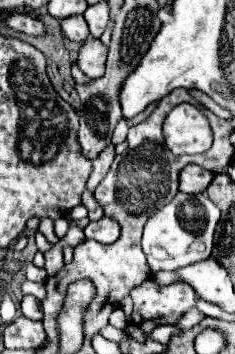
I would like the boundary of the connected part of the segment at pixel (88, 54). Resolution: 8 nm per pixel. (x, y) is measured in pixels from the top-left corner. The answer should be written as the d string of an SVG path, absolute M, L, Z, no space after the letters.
M87 38L77 52L77 66L91 80L103 76L105 60L107 60L107 46L103 46L101 40L97 38Z

